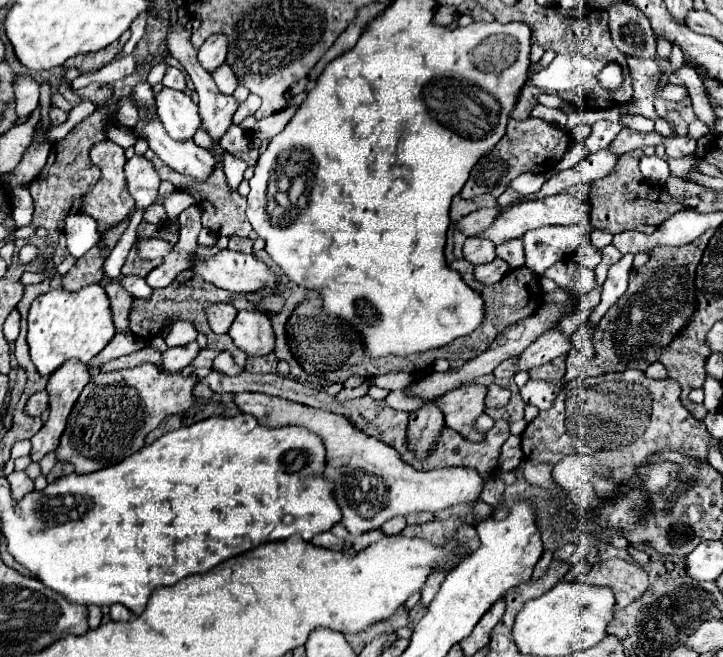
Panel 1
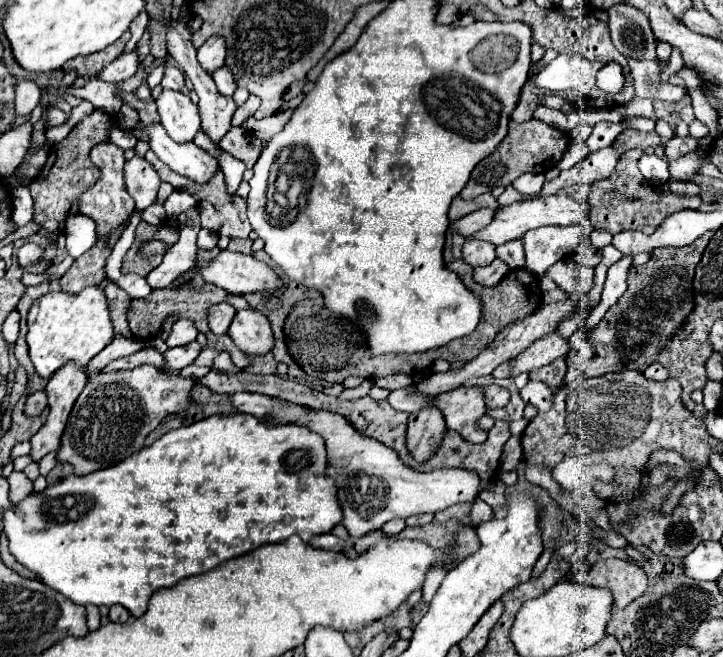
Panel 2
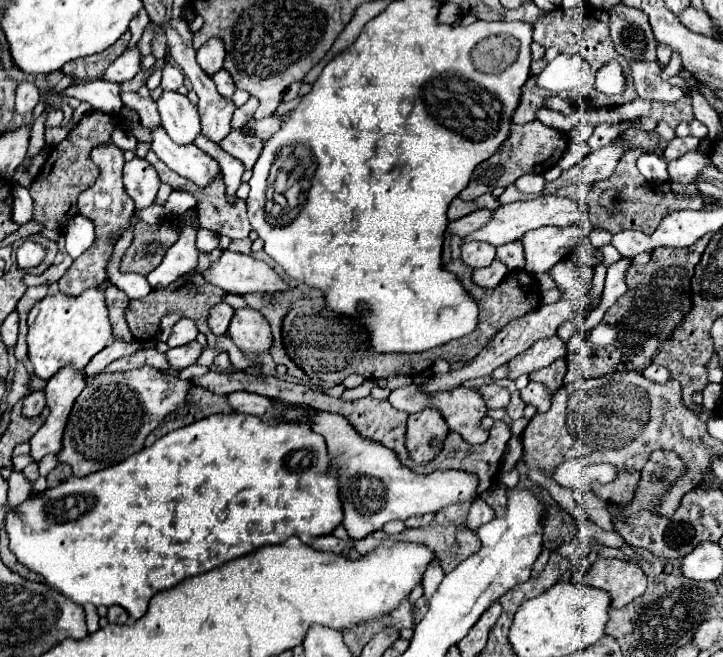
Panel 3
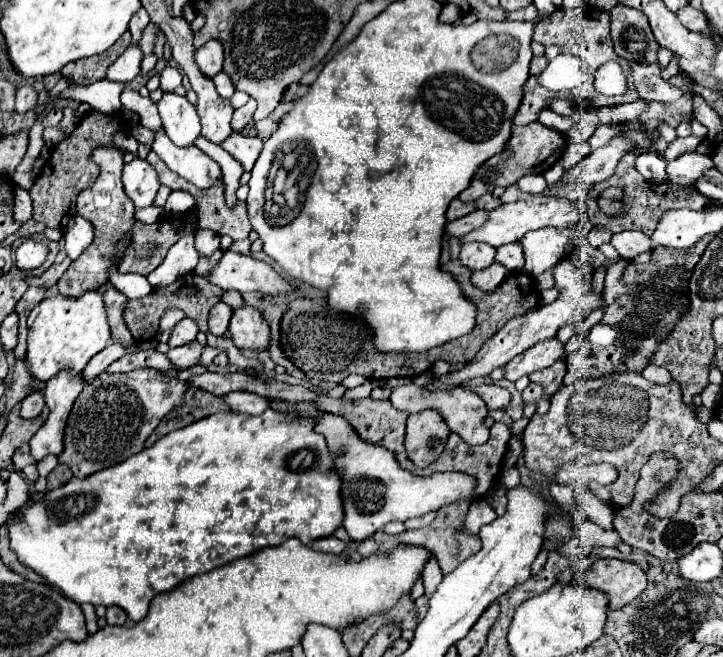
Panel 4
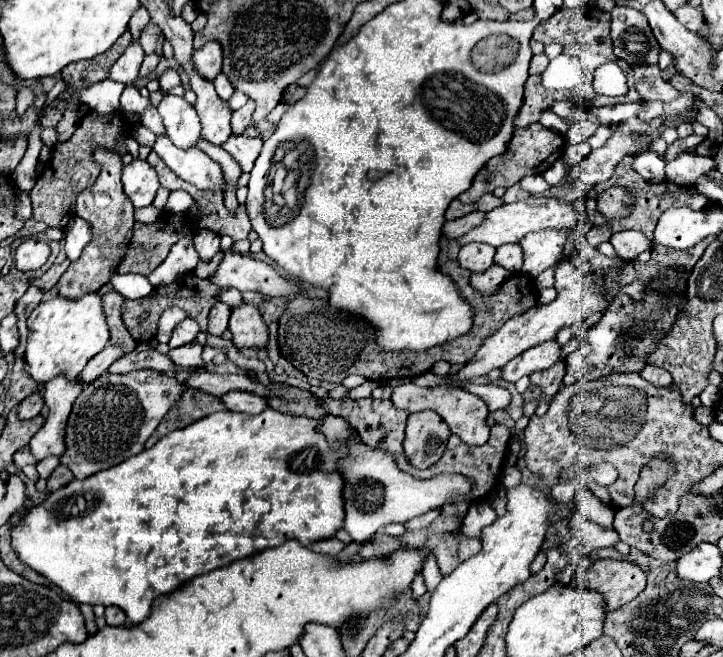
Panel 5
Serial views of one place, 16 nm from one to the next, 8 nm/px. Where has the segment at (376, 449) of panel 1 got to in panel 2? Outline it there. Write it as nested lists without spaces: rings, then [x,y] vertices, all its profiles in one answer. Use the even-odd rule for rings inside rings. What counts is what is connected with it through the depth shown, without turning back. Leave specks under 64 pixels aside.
[[[236,392],[230,396],[232,406],[242,414],[252,414],[256,418],[264,418],[266,412],[272,414],[274,422],[282,424],[304,424],[312,428],[312,432],[320,434],[328,448],[328,476],[332,476],[338,484],[338,500],[344,510],[344,528],[350,536],[366,536],[368,532],[380,530],[388,520],[402,518],[424,512],[440,512],[452,504],[458,502],[474,502],[480,490],[480,480],[476,480],[474,472],[464,472],[462,468],[446,468],[436,470],[428,474],[420,474],[404,464],[400,464],[400,458],[396,452],[392,452],[388,446],[380,444],[378,440],[366,440],[366,436],[360,436],[352,424],[340,414],[332,414],[326,410],[312,410],[304,406],[294,406],[278,398],[268,398],[260,394],[250,392]]]

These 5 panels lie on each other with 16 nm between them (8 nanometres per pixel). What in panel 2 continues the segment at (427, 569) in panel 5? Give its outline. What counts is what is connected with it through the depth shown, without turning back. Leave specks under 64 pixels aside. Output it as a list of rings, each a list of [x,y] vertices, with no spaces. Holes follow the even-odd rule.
[[[436,564],[430,566],[430,570],[428,570],[426,578],[424,578],[424,586],[422,586],[422,598],[424,598],[424,602],[432,600],[432,596],[436,594],[436,590],[440,586],[440,582],[444,580],[444,576],[446,576],[446,572],[440,566],[436,566]]]

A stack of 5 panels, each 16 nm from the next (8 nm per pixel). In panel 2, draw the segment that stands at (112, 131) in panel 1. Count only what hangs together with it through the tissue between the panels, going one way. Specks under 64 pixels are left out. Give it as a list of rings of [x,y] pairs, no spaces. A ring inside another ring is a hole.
[[[114,127],[110,131],[110,141],[123,150],[127,150],[134,149],[138,140],[129,131],[121,127]]]

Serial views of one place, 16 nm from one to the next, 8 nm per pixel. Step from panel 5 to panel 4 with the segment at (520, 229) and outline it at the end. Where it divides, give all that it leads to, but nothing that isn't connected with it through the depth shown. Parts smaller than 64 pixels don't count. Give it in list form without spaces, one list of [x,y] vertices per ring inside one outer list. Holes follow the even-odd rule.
[[[530,196],[528,200],[520,200],[514,204],[502,204],[494,208],[488,214],[488,220],[472,230],[470,234],[460,238],[460,244],[466,242],[486,242],[494,248],[510,242],[518,242],[526,232],[530,230],[540,230],[540,228],[570,228],[580,224],[580,212],[576,210],[576,204],[564,198],[554,198],[554,196]]]

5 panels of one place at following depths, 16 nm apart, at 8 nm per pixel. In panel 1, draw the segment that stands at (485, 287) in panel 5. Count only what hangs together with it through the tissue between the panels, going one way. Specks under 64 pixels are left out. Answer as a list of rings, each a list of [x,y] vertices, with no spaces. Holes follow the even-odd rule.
[[[494,258],[490,264],[484,264],[484,266],[476,266],[474,268],[474,278],[480,280],[482,284],[496,284],[500,282],[506,274],[508,274],[508,264],[500,258]]]

